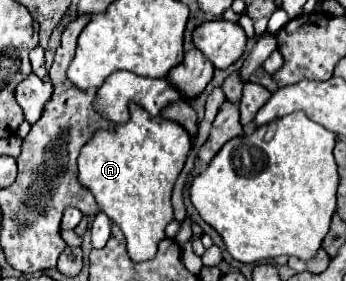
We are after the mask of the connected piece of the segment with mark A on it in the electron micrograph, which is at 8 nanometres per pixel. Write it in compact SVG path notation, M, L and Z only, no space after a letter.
M130 105L128 123L116 125L114 131L98 131L82 147L78 157L80 183L92 191L100 209L122 229L132 261L150 261L158 251L158 243L166 237L164 229L174 219L172 189L186 163L190 147L190 135L182 125L176 125L174 121L168 121L164 117L152 117L146 109L140 109L140 105Z

